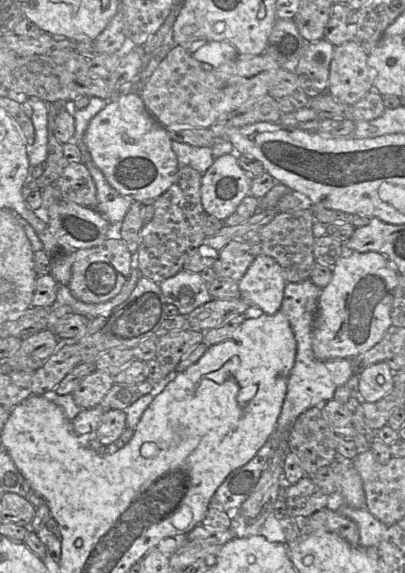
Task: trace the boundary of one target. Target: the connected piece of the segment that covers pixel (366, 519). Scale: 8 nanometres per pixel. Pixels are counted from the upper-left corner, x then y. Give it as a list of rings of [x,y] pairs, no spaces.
[[[347,504],[340,506],[336,512],[356,522],[359,528],[359,545],[376,547],[379,545],[388,526],[375,518],[366,508],[355,509]]]

